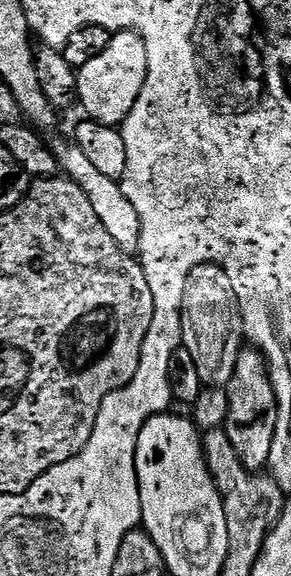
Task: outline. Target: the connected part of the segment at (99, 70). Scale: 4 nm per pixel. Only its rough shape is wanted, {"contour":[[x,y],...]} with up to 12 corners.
{"contour":[[114,32],[77,71],[87,119],[115,128],[147,77],[144,38]]}

